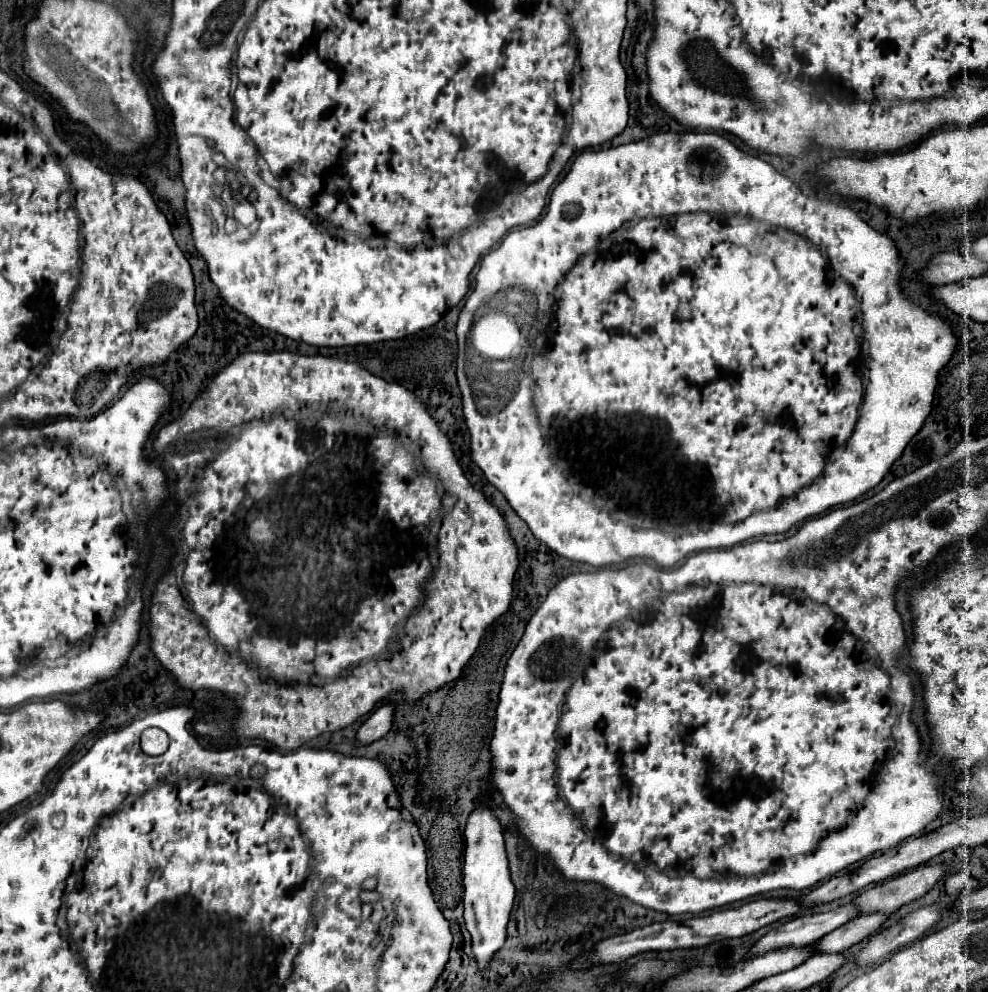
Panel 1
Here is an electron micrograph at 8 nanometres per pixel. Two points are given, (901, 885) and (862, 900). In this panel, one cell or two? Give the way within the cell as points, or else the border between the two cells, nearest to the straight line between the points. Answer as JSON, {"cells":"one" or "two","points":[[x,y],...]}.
{"cells":"one","points":[[881,890]]}

